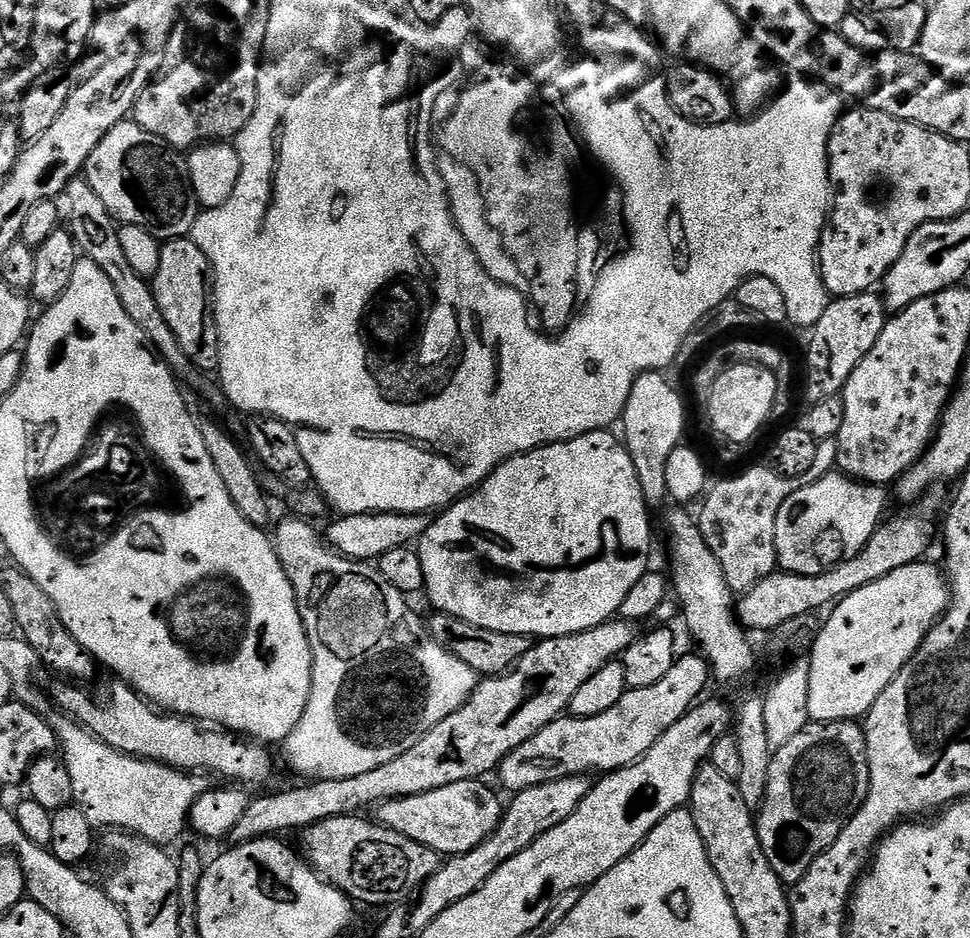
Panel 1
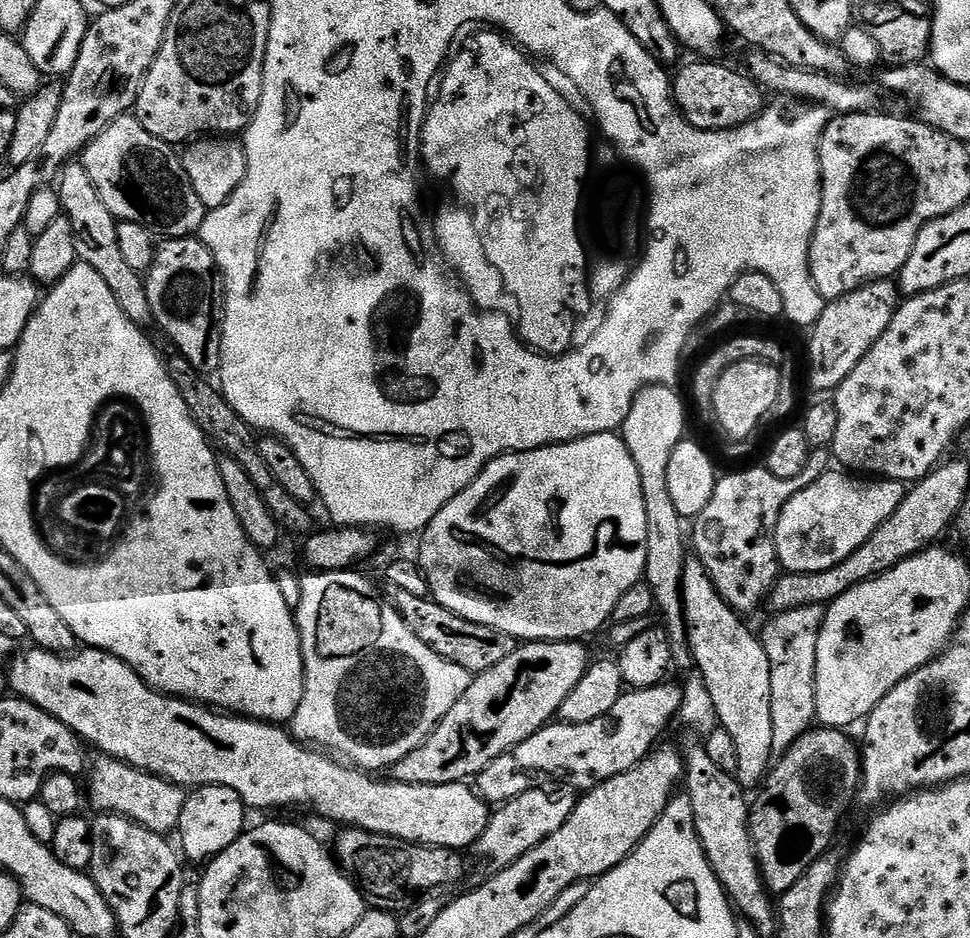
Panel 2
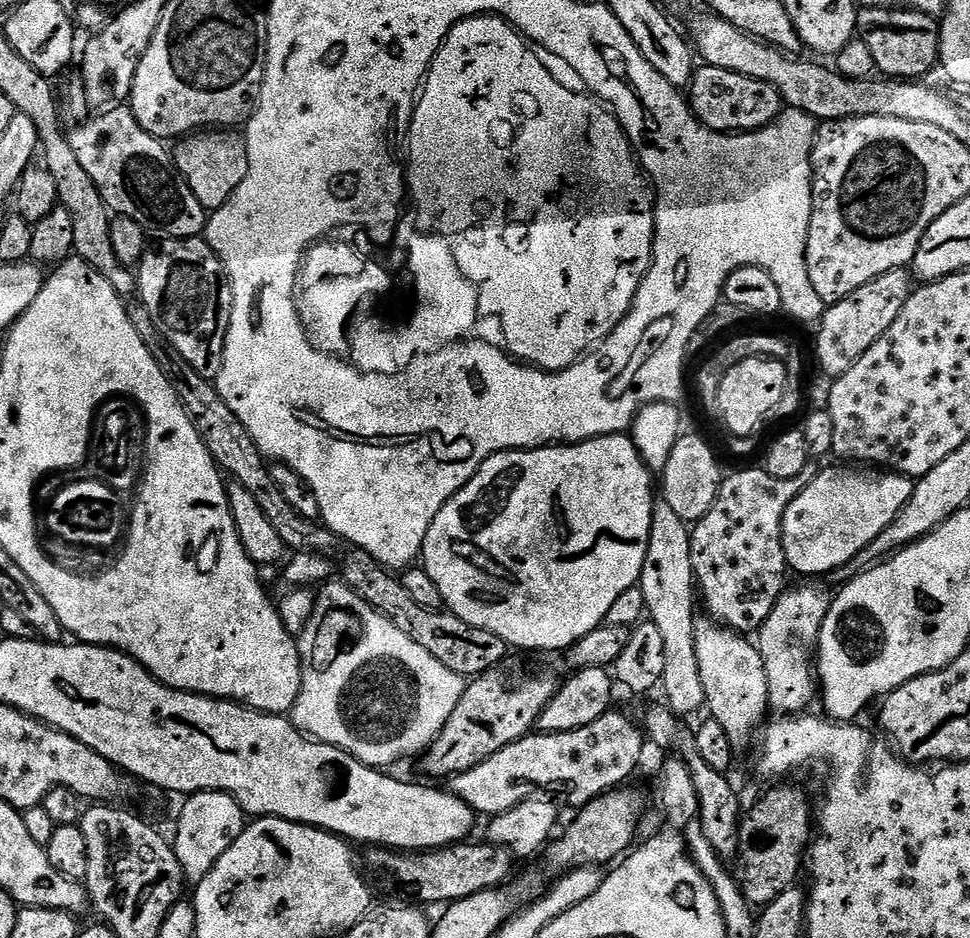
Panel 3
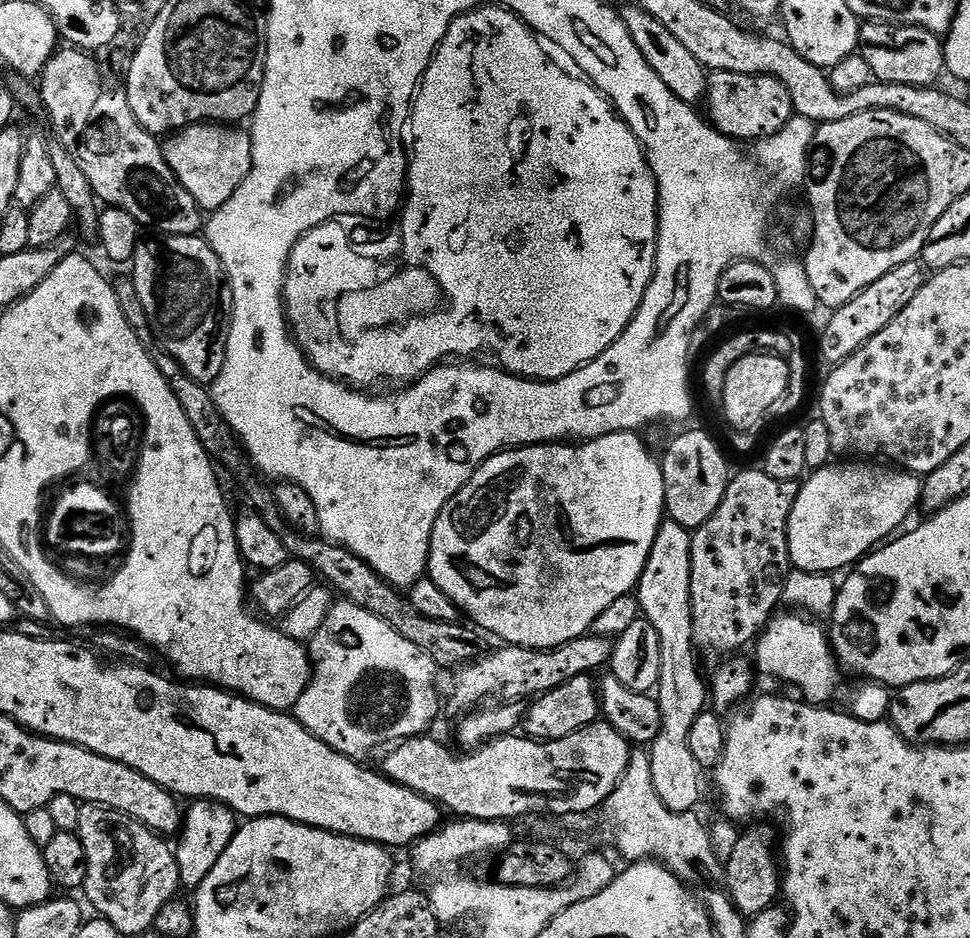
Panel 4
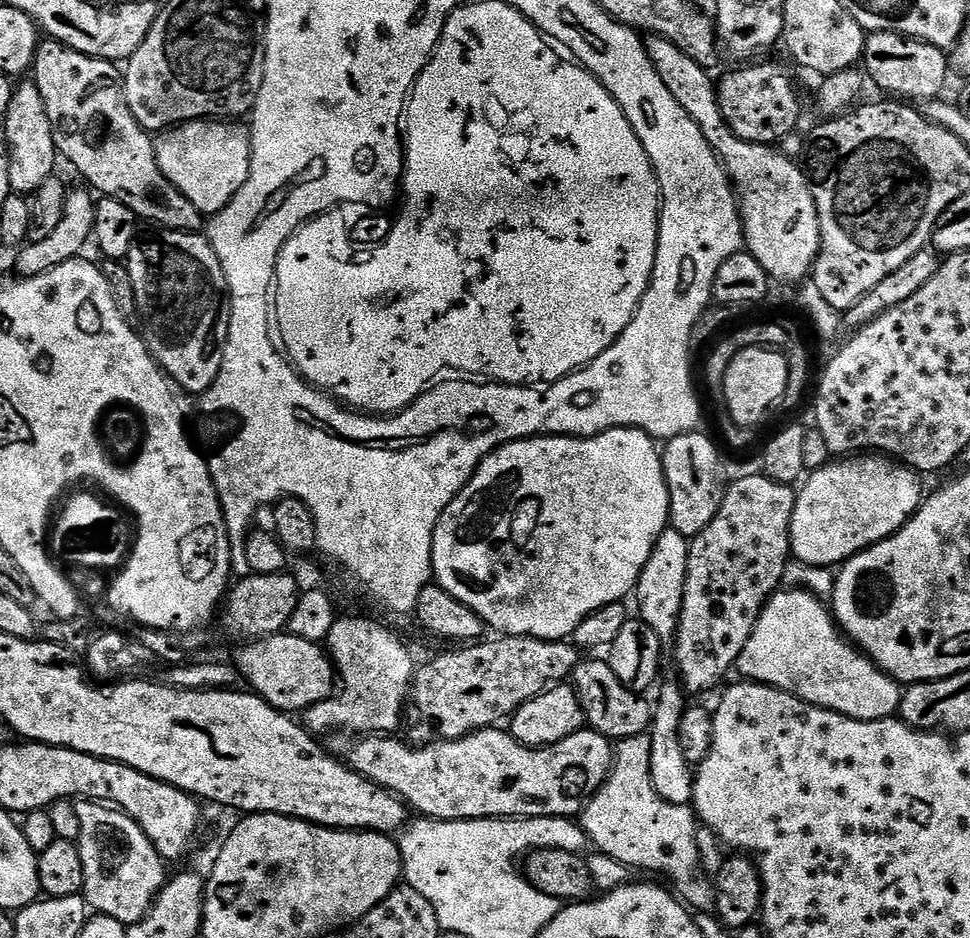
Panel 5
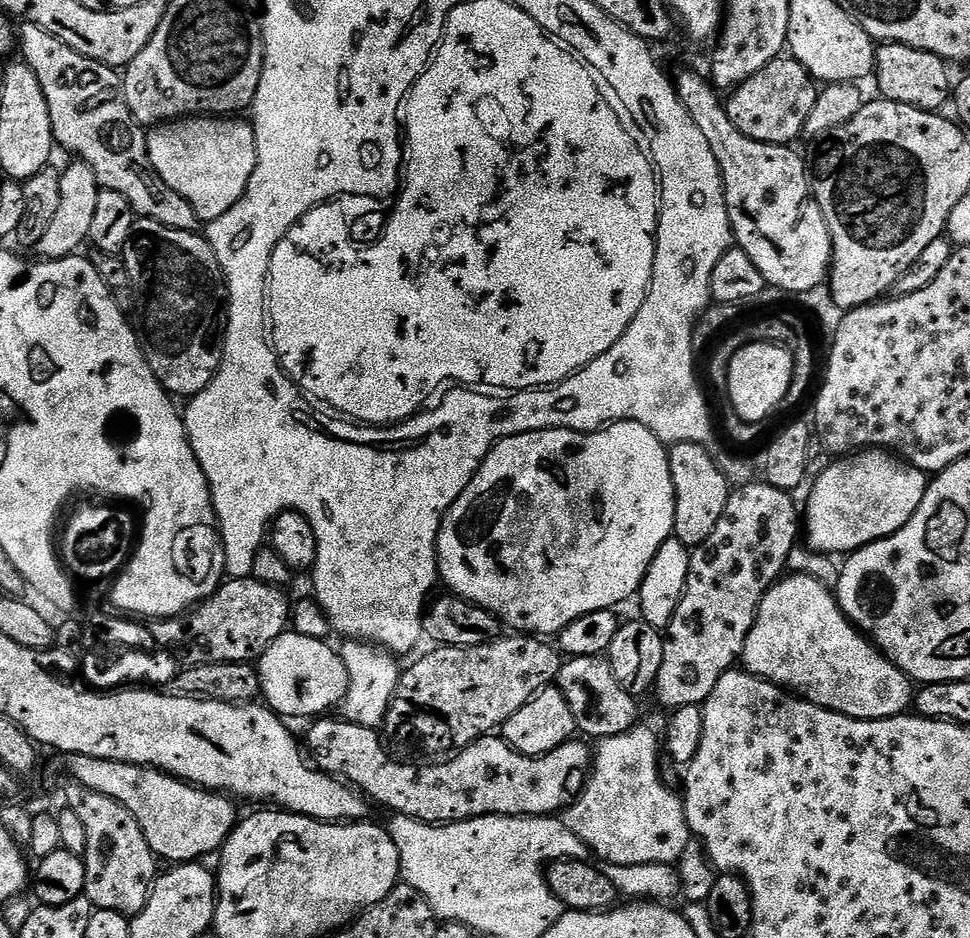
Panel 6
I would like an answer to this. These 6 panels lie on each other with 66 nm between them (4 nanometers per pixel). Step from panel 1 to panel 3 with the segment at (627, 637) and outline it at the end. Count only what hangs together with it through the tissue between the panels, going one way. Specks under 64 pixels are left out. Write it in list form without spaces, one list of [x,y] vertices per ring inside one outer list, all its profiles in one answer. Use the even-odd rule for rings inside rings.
[[[493,670],[477,676],[465,687],[458,706],[448,713],[448,721],[440,735],[428,745],[423,753],[424,768],[432,776],[445,776],[451,778],[486,762],[490,754],[498,754],[506,746],[518,742],[523,736],[529,735],[539,725],[542,710],[554,698],[558,689],[558,680],[552,676],[543,676],[536,672],[533,676],[507,676],[504,670]]]

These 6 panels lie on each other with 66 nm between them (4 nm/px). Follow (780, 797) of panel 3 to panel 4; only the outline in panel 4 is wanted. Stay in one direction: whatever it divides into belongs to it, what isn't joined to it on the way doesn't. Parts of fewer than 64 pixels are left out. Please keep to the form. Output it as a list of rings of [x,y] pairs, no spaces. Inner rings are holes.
[[[756,822],[736,840],[728,860],[723,865],[724,883],[736,910],[746,918],[762,914],[773,907],[782,896],[782,864],[778,859],[778,832],[767,828],[764,822]],[[753,827],[753,828],[752,828]],[[776,848],[776,852],[775,852]]]

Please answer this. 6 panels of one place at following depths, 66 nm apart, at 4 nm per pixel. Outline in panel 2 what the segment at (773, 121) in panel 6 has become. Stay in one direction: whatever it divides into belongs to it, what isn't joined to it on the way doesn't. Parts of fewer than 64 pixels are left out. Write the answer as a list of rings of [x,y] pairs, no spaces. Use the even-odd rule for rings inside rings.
[[[700,58],[697,64],[681,63],[671,77],[672,98],[676,109],[684,115],[690,126],[707,132],[724,132],[728,128],[740,128],[755,120],[766,107],[765,89],[743,71],[735,72],[715,59]]]

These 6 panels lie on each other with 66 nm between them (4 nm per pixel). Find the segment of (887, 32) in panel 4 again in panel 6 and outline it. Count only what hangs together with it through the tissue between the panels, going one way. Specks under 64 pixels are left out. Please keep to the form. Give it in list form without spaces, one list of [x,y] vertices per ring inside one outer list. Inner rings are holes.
[[[884,42],[876,49],[874,81],[880,87],[879,95],[885,100],[909,104],[927,112],[943,109],[943,104],[947,105],[950,100],[948,71],[950,68],[945,60],[914,46]]]

